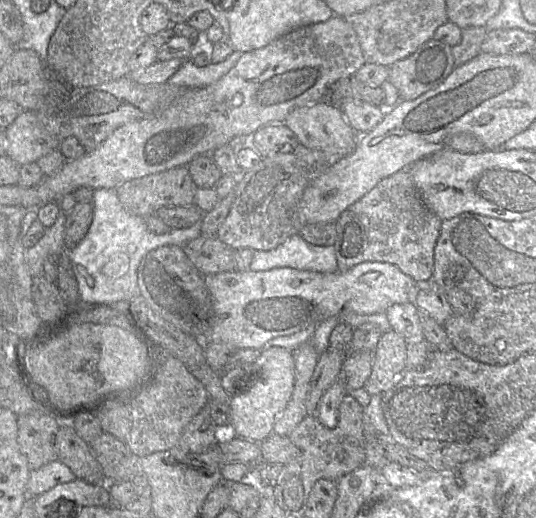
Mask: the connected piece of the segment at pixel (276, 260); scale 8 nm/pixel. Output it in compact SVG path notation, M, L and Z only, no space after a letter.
M301 234L289 237L275 249L255 250L250 265L256 272L282 267L328 273L339 271L334 244L313 245Z

